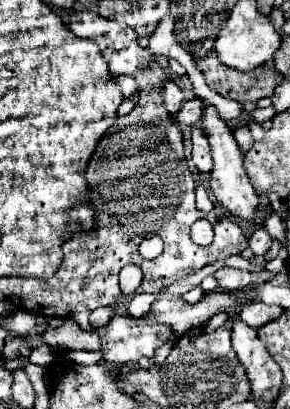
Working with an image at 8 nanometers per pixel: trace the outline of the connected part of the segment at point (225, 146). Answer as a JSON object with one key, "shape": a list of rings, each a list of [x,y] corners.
{"shape":[[[203,102],[205,104],[205,112],[203,112],[203,128],[205,128],[205,134],[209,138],[209,144],[211,144],[211,152],[213,152],[213,170],[211,170],[211,180],[209,180],[209,188],[215,196],[215,200],[227,210],[231,212],[233,216],[241,218],[241,220],[251,220],[257,206],[259,206],[259,198],[255,194],[255,188],[251,186],[249,178],[247,178],[247,172],[245,172],[245,166],[243,166],[243,152],[239,150],[229,126],[219,118],[217,110]]]}

